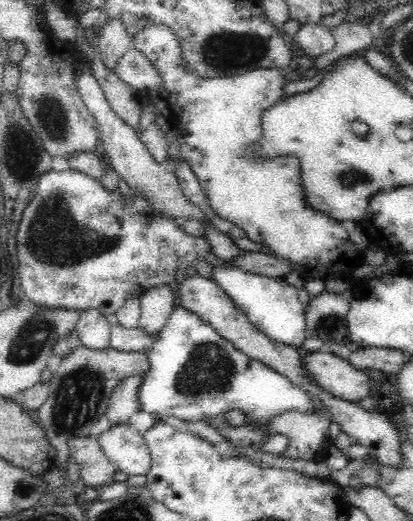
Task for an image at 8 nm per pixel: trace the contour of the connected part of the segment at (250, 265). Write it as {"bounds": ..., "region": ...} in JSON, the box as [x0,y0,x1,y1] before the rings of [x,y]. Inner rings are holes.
{"bounds":[225,251,293,279],"region":[[[242,251],[239,257],[226,261],[225,264],[276,279],[284,277],[293,271],[293,265],[287,260],[277,258],[273,254],[252,251]]]}

